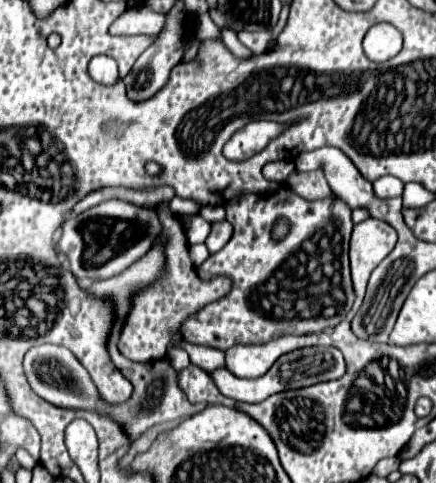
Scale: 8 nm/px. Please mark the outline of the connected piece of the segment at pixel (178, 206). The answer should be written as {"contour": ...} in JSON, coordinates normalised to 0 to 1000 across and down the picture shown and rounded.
{"contour":[[[399,408],[394,416],[390,416],[390,437],[394,441],[427,441],[427,443],[454,443],[463,433],[461,422],[436,414],[436,412],[408,412],[408,408]]]}

